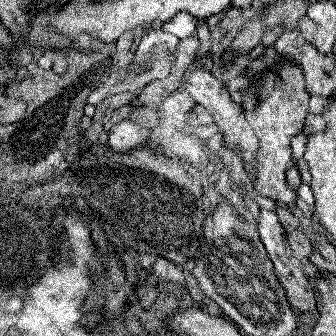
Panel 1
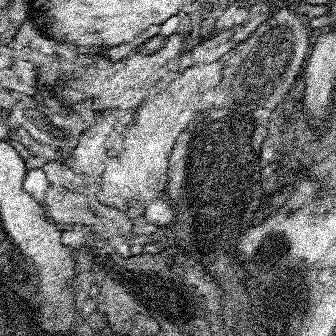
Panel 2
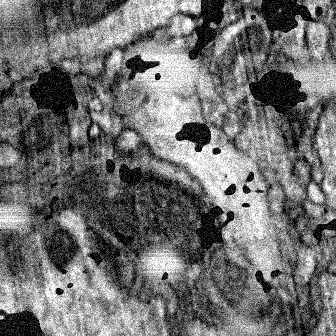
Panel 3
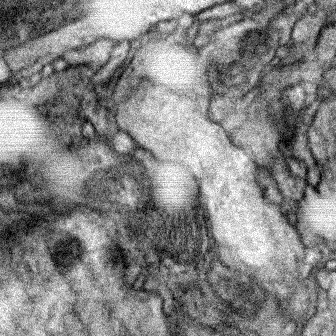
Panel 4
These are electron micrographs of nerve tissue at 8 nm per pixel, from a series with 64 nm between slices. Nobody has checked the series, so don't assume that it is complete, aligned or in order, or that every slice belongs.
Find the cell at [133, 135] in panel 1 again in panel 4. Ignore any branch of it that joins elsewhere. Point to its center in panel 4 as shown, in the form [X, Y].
[123, 143]

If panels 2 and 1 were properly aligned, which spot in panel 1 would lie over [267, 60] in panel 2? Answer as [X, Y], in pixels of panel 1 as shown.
[248, 288]

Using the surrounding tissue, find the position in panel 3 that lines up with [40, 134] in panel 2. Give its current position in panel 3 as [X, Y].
[230, 34]

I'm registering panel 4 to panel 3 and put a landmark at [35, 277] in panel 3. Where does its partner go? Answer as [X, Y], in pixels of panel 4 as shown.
[39, 281]

